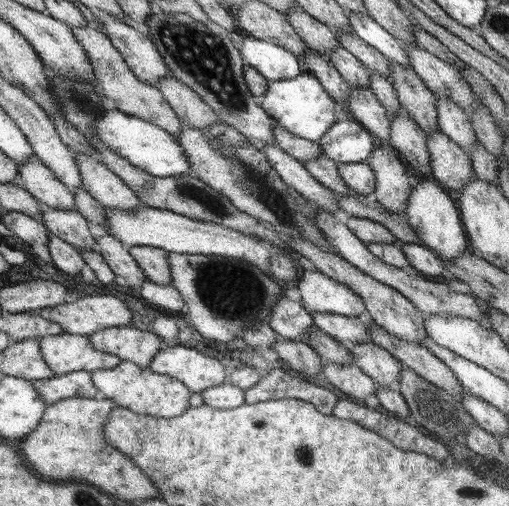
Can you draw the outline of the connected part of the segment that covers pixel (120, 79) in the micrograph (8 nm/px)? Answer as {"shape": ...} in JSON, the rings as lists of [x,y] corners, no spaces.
{"shape":[[[90,25],[71,27],[71,29],[78,43],[87,51],[93,67],[95,81],[101,89],[101,94],[114,99],[116,103],[115,109],[157,125],[170,135],[173,135],[173,137],[176,137],[177,140],[180,132],[183,130],[180,118],[164,99],[162,92],[156,85],[140,81],[128,67],[122,54],[112,45],[108,36],[102,33],[102,31],[98,31],[90,27]]]}

